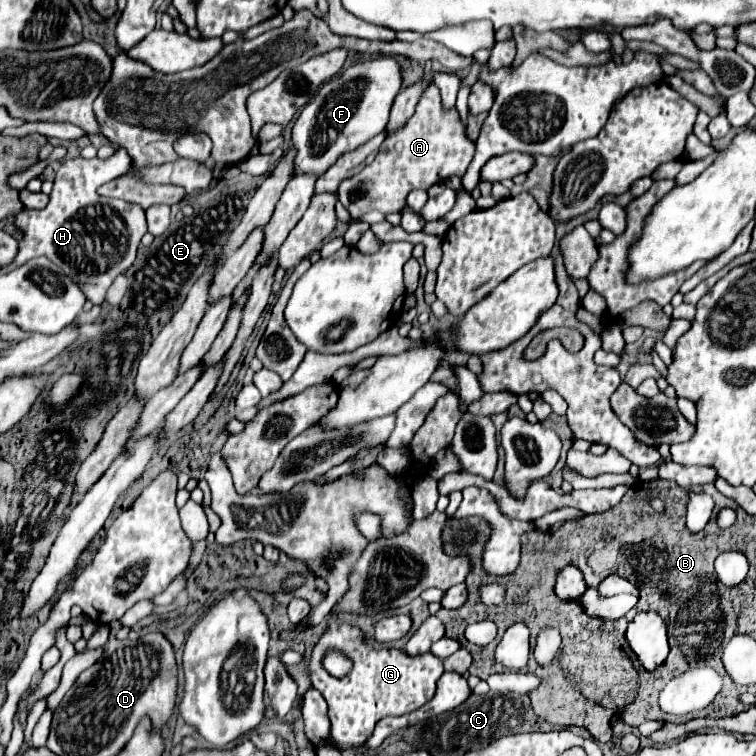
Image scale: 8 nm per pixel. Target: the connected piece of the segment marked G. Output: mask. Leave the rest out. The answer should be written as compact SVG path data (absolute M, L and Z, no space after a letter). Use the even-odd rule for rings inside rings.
M336 619L328 621L324 635L314 645L312 655L306 661L306 673L312 687L318 689L328 703L328 715L332 717L332 739L340 743L342 749L362 747L382 717L404 715L430 701L436 691L436 679L442 675L442 671L442 659L434 657L432 653L410 657L404 651L370 647L362 629ZM330 647L346 651L346 655L354 661L354 669L348 677L334 679L322 669L322 655Z

